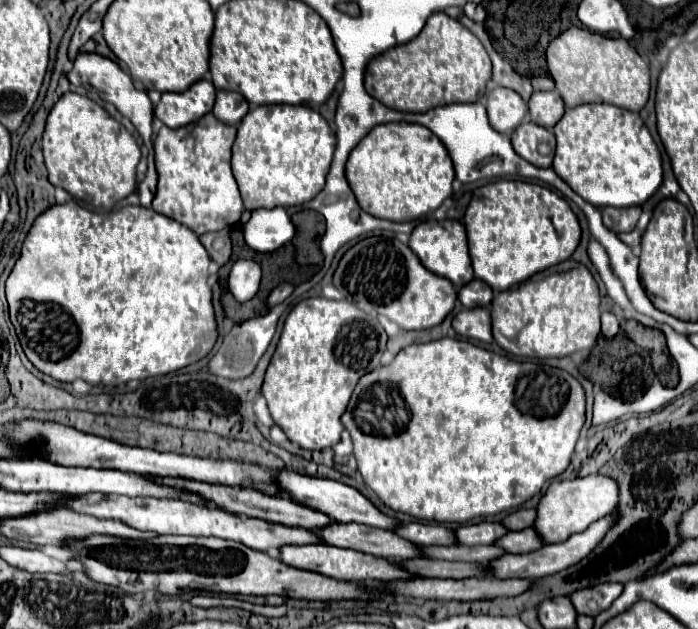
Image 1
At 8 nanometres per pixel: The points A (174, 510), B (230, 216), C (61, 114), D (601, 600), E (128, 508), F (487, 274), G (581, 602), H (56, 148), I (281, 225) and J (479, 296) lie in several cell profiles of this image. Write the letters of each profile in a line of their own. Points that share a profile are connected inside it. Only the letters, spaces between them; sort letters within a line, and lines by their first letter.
A E
B
C H
D G
F
I
J

